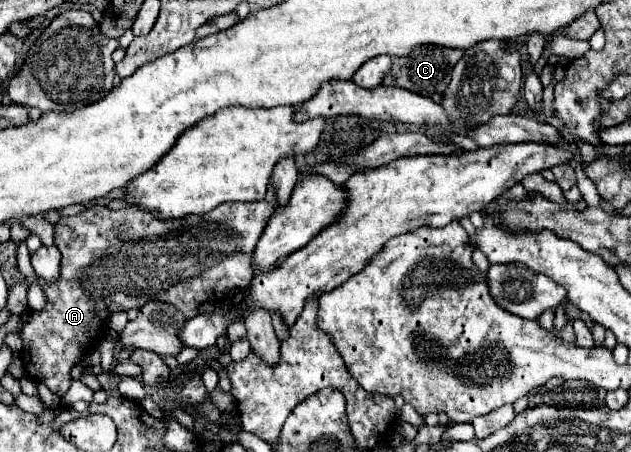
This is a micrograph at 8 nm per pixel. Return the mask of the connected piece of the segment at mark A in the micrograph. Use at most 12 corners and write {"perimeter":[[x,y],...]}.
{"perimeter":[[263,201],[61,217],[61,281],[21,329],[63,397],[109,311],[187,319],[247,287]]}

